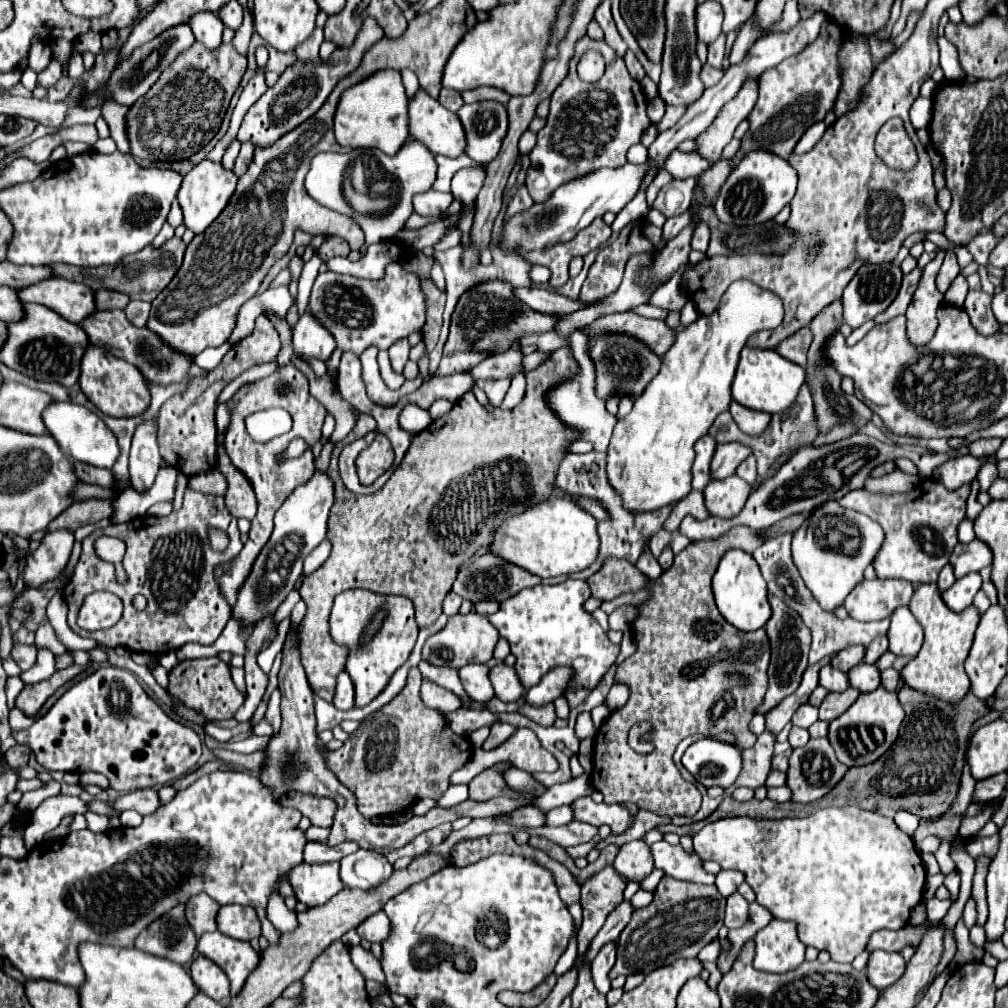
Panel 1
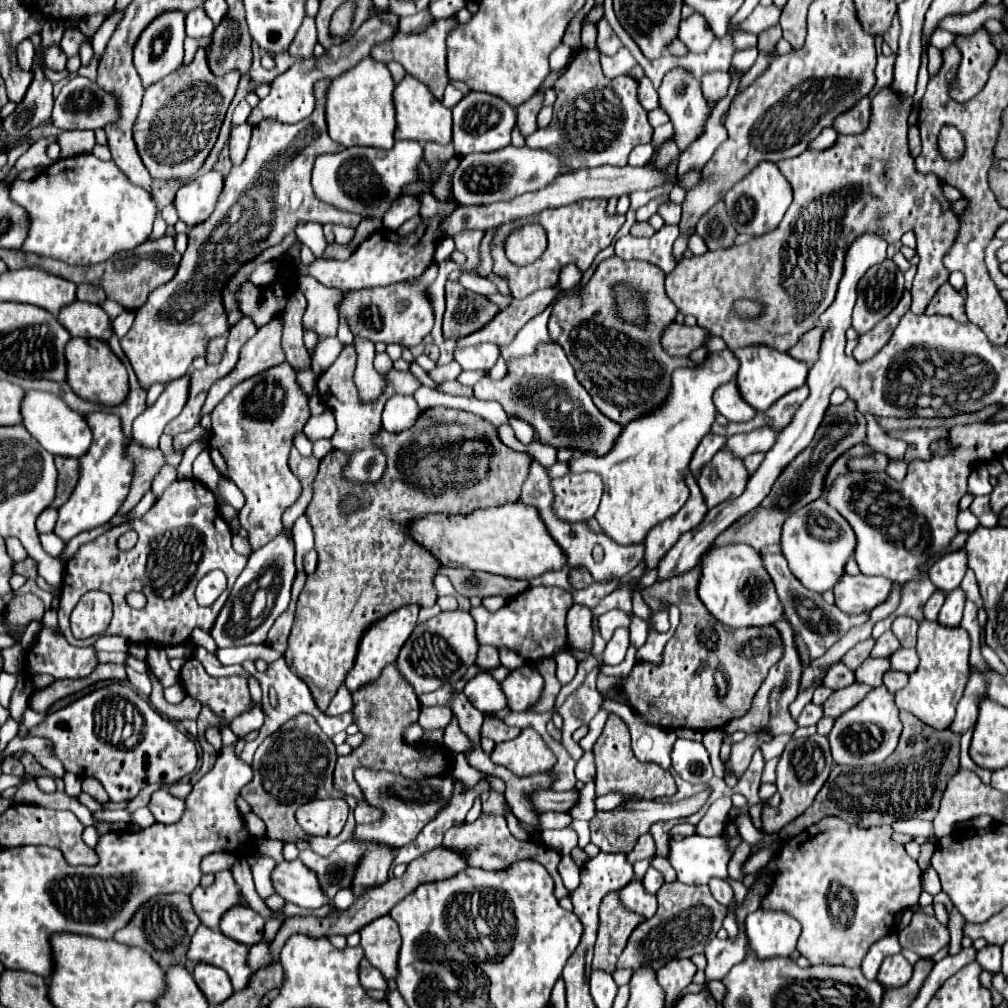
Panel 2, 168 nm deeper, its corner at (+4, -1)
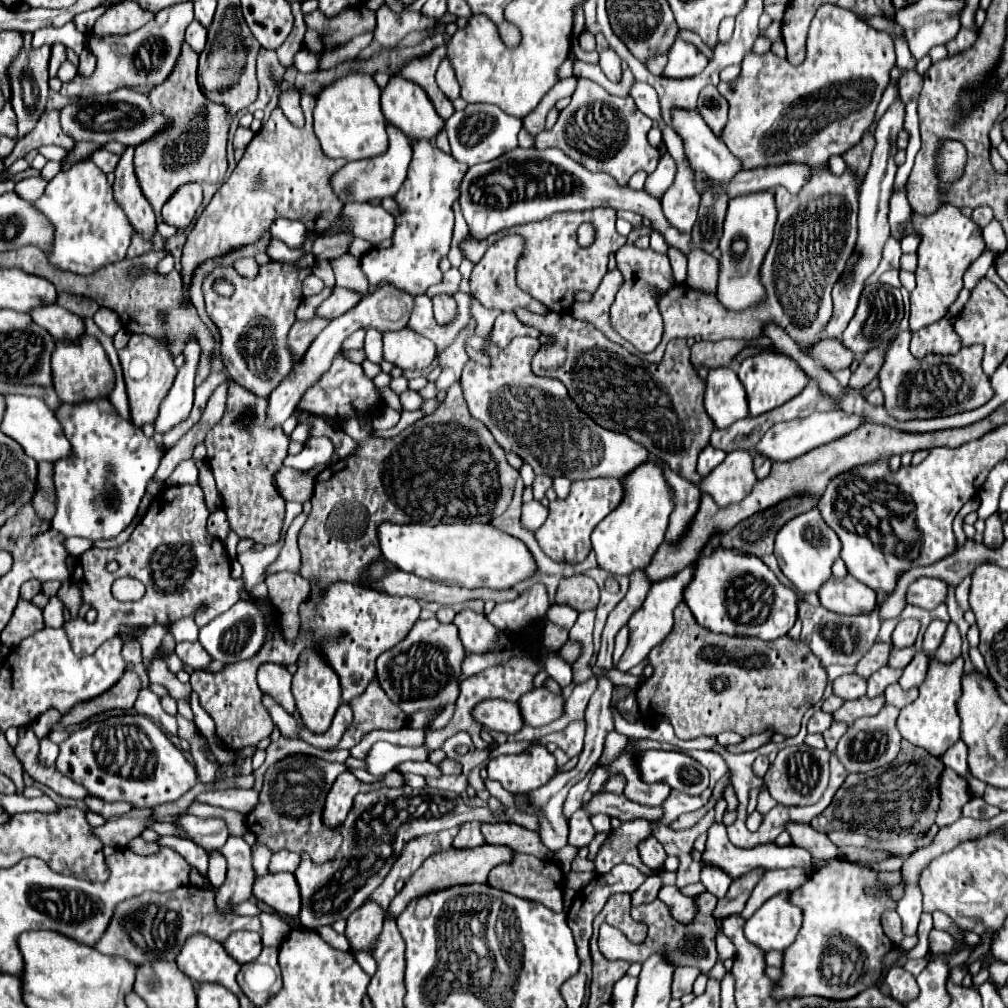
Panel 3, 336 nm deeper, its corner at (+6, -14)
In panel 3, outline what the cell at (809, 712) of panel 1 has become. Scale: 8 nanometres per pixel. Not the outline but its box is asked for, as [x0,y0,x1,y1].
[808,711,834,733]

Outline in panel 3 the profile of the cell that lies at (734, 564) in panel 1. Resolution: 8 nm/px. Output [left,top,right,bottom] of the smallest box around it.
[684,547,798,641]

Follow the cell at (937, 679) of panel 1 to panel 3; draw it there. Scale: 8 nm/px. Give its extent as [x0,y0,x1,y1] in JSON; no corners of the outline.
[898,659,964,757]

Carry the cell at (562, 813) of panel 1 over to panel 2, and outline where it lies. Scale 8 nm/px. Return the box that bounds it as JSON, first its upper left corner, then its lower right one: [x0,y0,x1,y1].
[568,782,596,820]

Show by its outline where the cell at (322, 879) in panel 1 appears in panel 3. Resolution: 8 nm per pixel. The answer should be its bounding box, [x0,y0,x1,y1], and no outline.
[252,873,300,917]

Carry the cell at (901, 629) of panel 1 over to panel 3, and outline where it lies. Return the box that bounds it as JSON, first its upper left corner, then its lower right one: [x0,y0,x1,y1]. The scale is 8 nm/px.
[892,619,920,647]

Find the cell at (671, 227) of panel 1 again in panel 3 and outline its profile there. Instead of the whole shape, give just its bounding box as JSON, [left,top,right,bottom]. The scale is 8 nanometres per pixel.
[610,245,674,353]

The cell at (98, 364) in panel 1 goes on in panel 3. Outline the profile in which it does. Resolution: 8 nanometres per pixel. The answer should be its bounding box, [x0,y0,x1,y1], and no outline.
[52,335,114,403]

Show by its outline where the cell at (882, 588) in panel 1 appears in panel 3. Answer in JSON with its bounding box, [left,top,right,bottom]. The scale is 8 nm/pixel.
[818,575,876,615]

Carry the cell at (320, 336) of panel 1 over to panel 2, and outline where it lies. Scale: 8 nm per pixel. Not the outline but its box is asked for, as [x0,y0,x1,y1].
[300,276,340,338]

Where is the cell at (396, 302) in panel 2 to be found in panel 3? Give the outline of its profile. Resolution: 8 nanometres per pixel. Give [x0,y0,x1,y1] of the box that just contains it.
[384,329,436,369]

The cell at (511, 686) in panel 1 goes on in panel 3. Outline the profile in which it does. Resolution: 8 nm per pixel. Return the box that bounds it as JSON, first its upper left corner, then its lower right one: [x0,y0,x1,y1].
[520,689,566,727]

